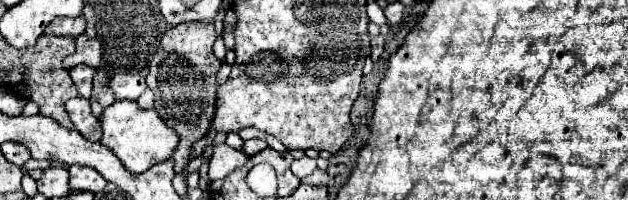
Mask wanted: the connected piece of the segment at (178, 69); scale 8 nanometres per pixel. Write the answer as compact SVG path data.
M188 22L166 26L160 46L150 60L146 82L154 90L154 108L160 118L180 134L180 146L174 152L174 170L186 168L190 146L200 140L212 124L212 108L216 110L216 72L222 66L212 52L216 40L212 22Z

